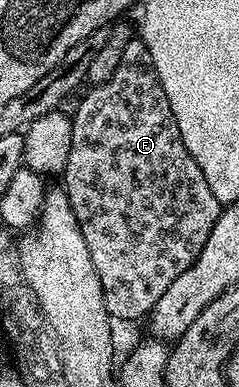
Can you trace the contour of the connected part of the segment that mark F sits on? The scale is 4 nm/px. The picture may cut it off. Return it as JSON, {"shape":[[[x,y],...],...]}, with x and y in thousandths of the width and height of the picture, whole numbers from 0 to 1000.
{"shape":[[[561,96],[531,127],[515,127],[515,147],[498,147],[498,168],[481,189],[444,214],[414,214],[368,227],[377,235],[339,256],[322,289],[301,289],[305,341],[297,344],[297,406],[280,406],[280,426],[264,444],[264,488],[314,540],[314,561],[331,571],[331,592],[347,592],[347,623],[364,623],[364,643],[381,654],[381,674],[397,685],[397,705],[414,705],[414,726],[431,736],[431,778],[448,788],[448,809],[477,827],[590,824],[636,806],[649,778],[682,767],[690,749],[715,739],[715,726],[766,705],[833,664],[900,571],[925,558],[933,530],[883,499],[883,478],[866,478],[866,457],[849,457],[849,437],[782,395],[782,375],[766,375],[766,354],[749,344],[749,323],[732,313],[732,292],[715,292],[715,261],[699,261],[699,240],[682,240],[682,220],[649,189],[649,168],[632,158],[632,137],[586,96]]]}

